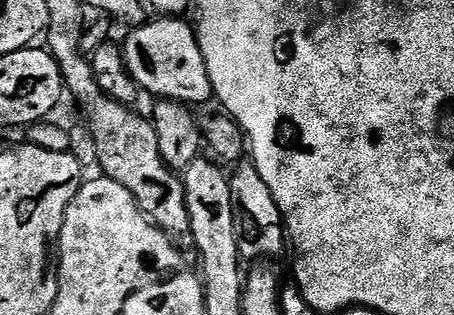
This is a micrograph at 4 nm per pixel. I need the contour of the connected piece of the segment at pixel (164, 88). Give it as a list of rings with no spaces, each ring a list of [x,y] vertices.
[[[161,18],[159,20],[149,20],[148,23],[142,24],[131,29],[128,41],[122,44],[122,55],[124,64],[128,67],[129,74],[136,82],[137,89],[146,91],[152,95],[152,98],[162,100],[179,100],[181,104],[197,106],[204,104],[209,99],[213,99],[214,93],[210,74],[206,70],[206,62],[202,58],[200,49],[200,38],[195,27],[192,28],[187,24],[184,18]]]

